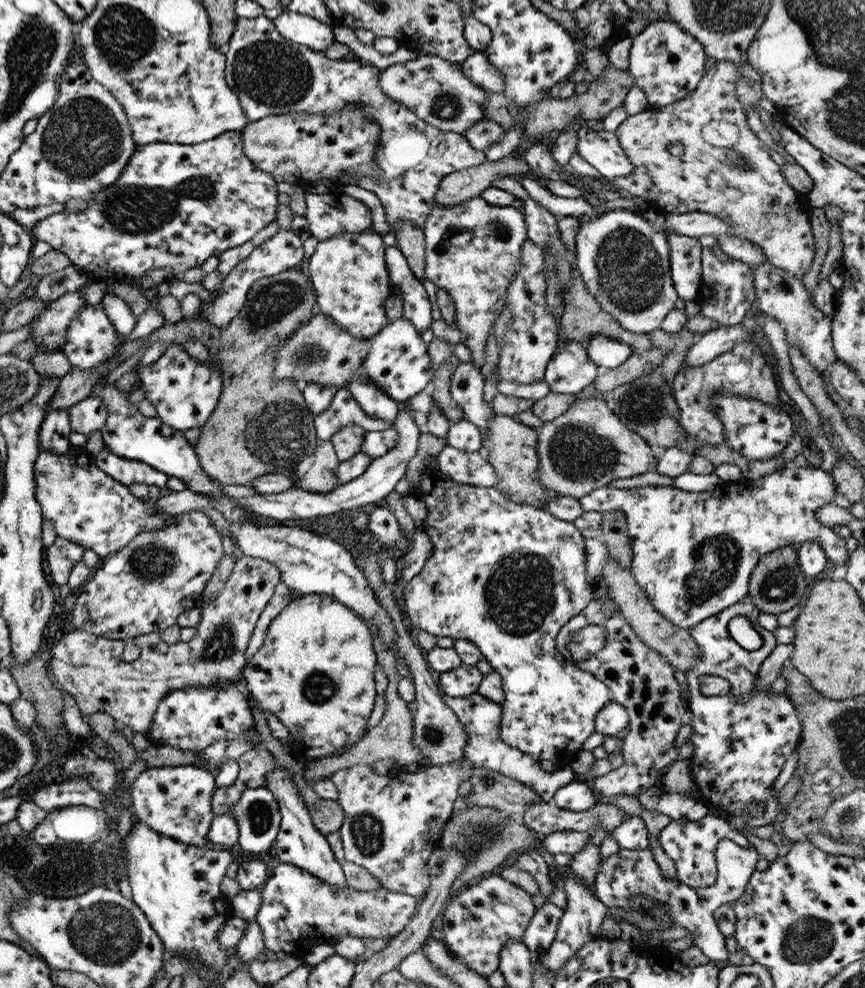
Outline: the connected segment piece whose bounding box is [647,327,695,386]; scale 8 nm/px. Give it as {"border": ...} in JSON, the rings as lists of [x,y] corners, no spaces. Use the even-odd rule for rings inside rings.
{"border":[[[660,327],[647,332],[647,338],[651,340],[653,347],[659,347],[667,351],[667,356],[661,362],[659,368],[663,380],[670,386],[673,377],[677,374],[677,370],[682,366],[685,351],[693,345],[693,333],[695,332],[684,329],[675,333],[665,333]]]}

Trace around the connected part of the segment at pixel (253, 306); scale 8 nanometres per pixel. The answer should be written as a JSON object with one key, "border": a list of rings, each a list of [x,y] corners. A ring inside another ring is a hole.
{"border":[[[289,270],[261,277],[251,284],[239,313],[225,327],[215,327],[205,318],[167,323],[144,338],[123,341],[121,348],[117,348],[107,362],[97,364],[91,370],[71,368],[59,378],[47,412],[69,408],[87,398],[99,375],[117,368],[138,345],[145,348],[159,342],[165,348],[175,345],[184,350],[187,339],[197,339],[213,350],[231,350],[235,356],[239,352],[239,364],[225,362],[221,368],[231,370],[233,376],[229,378],[233,380],[221,380],[219,400],[205,424],[200,426],[199,437],[193,446],[201,470],[220,484],[239,486],[249,486],[262,474],[287,474],[295,470],[299,460],[312,454],[317,438],[313,413],[305,408],[305,399],[297,383],[293,379],[273,381],[273,356],[277,352],[277,344],[287,340],[295,328],[309,320],[311,307],[315,304],[316,295],[303,273]]]}

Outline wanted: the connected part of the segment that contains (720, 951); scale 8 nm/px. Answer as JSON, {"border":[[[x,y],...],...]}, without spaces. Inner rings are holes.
{"border":[[[721,839],[713,851],[717,864],[717,877],[708,887],[691,888],[677,879],[665,878],[659,866],[653,860],[649,849],[619,849],[599,862],[594,880],[594,895],[605,907],[631,908],[631,895],[645,895],[661,903],[675,924],[685,928],[691,945],[697,946],[709,960],[726,960],[725,937],[719,932],[712,912],[723,903],[731,903],[745,889],[745,883],[755,871],[755,862],[759,858],[755,846],[749,843],[747,848],[737,846],[731,839]]]}

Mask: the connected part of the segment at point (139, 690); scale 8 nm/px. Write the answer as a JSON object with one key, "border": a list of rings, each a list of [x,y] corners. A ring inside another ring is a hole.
{"border":[[[243,555],[234,562],[225,585],[217,591],[217,595],[209,601],[201,600],[197,608],[201,610],[201,615],[199,615],[199,623],[194,627],[195,634],[191,640],[166,645],[161,642],[159,633],[143,634],[133,638],[133,644],[139,648],[139,656],[131,662],[124,662],[121,659],[123,640],[109,640],[82,631],[69,632],[51,649],[51,658],[48,662],[51,680],[61,690],[71,694],[81,715],[88,716],[103,711],[113,717],[118,725],[129,725],[133,732],[145,733],[149,730],[153,712],[157,710],[157,704],[165,696],[165,692],[173,692],[177,688],[187,688],[187,686],[225,688],[226,685],[234,685],[239,680],[247,661],[244,652],[253,628],[279,581],[278,569],[273,564],[261,558]]]}

